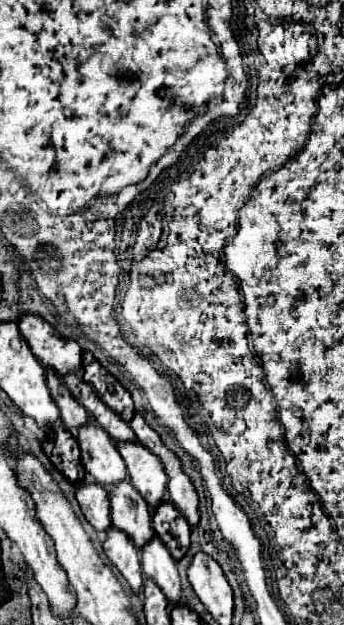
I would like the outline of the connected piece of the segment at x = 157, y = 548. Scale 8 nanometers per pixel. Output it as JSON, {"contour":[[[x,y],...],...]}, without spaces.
{"contour":[[[153,536],[149,546],[141,550],[141,568],[143,574],[161,588],[171,606],[181,604],[181,582],[177,564],[157,536]]]}

